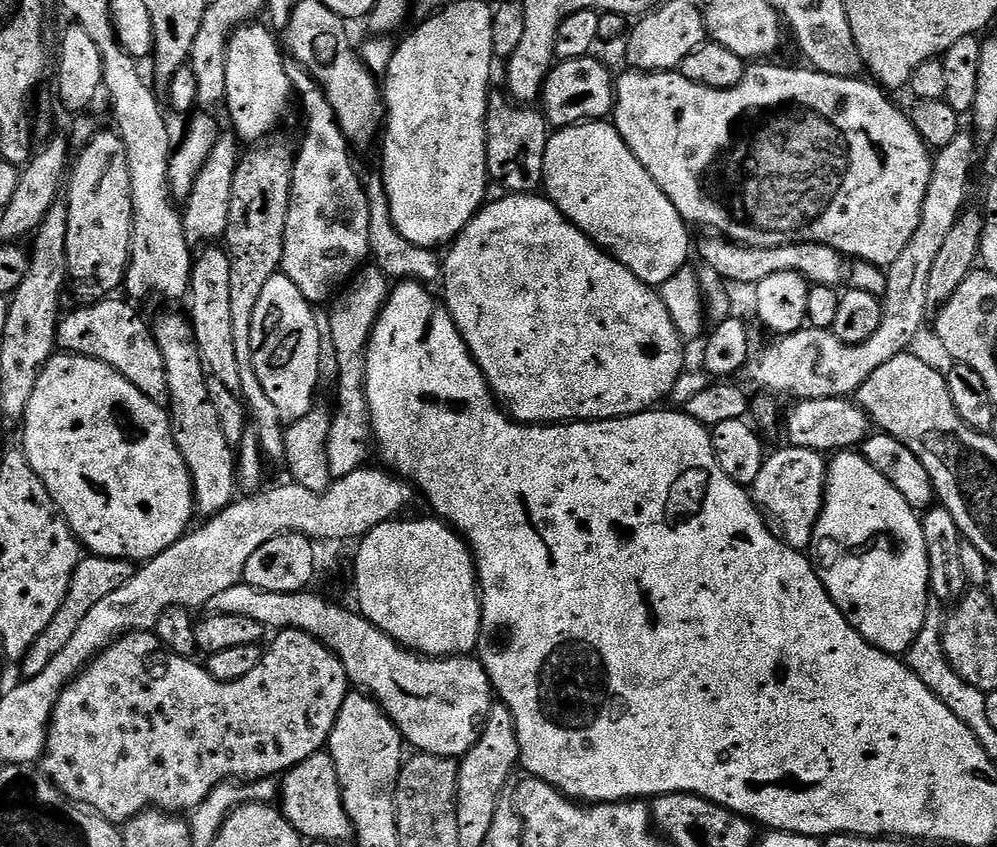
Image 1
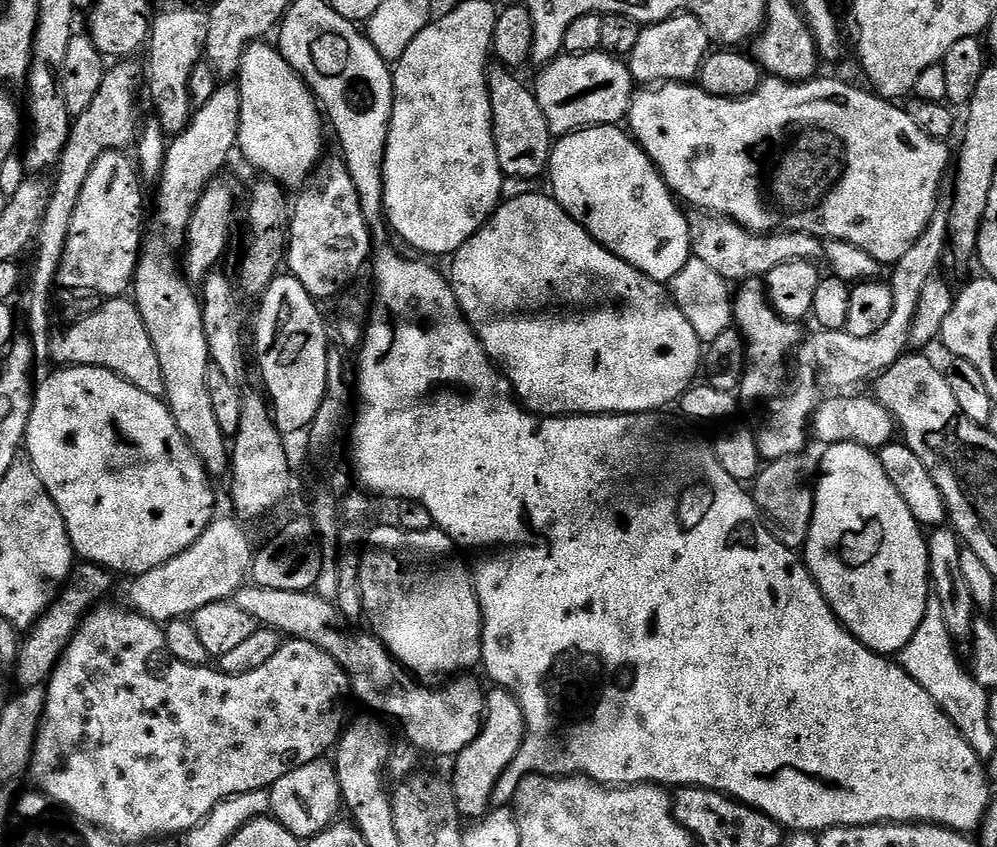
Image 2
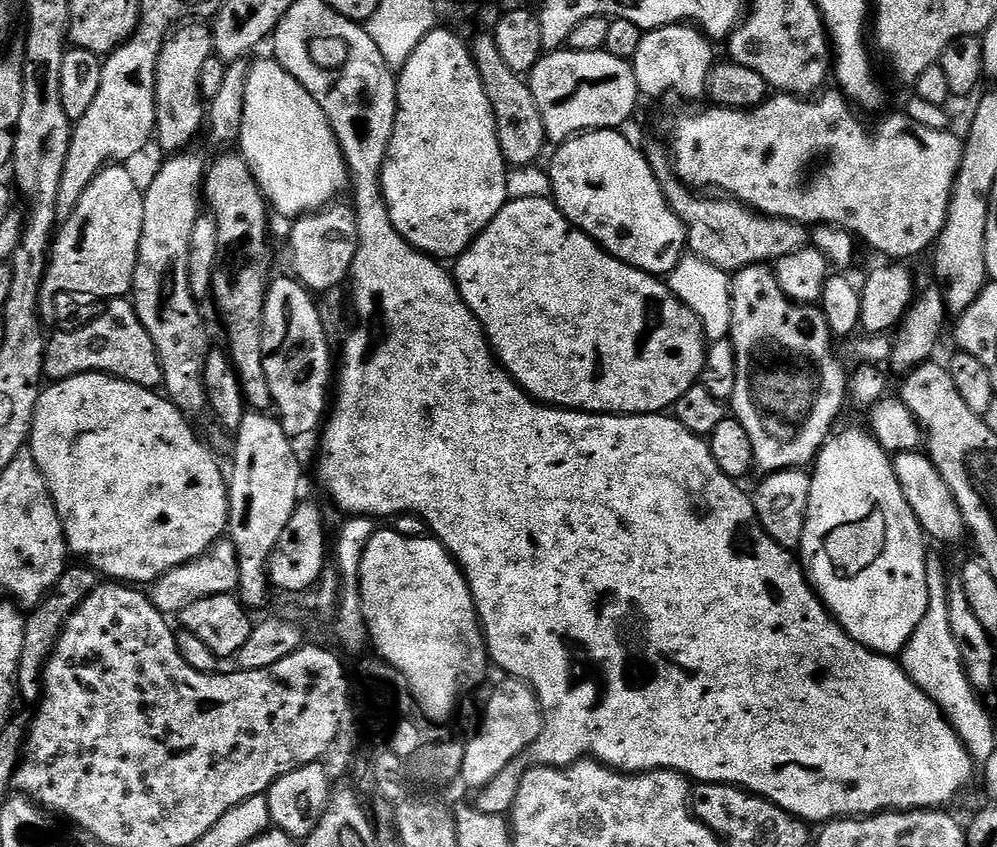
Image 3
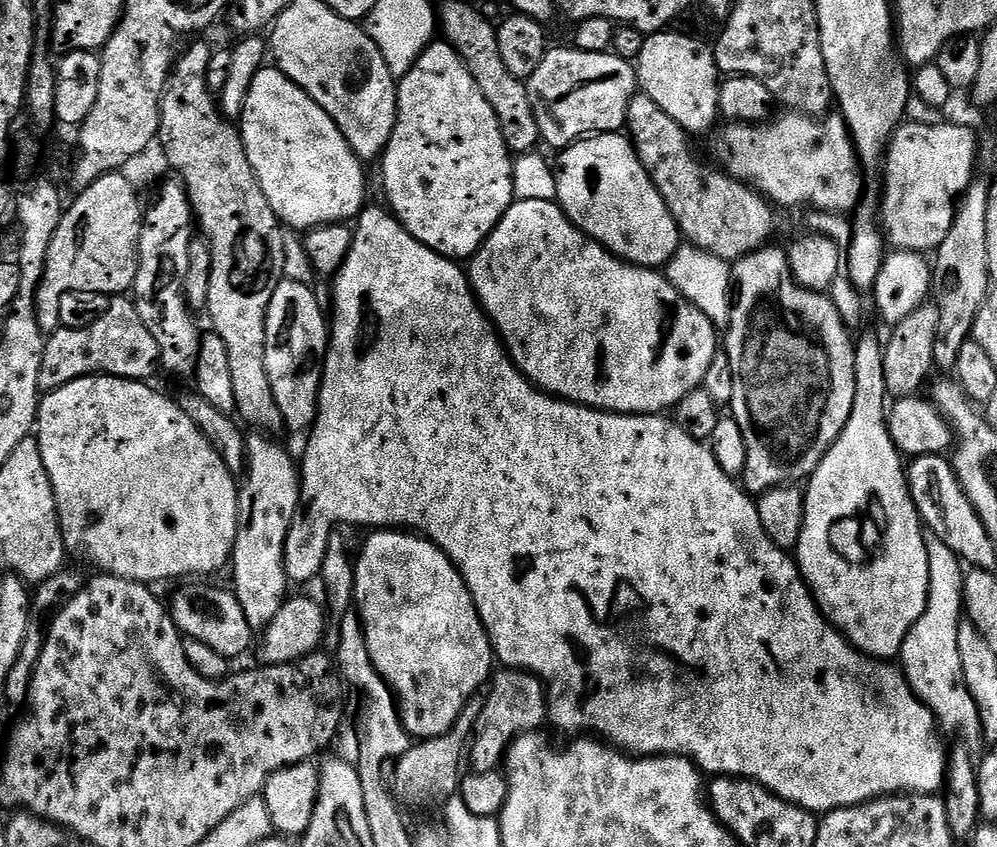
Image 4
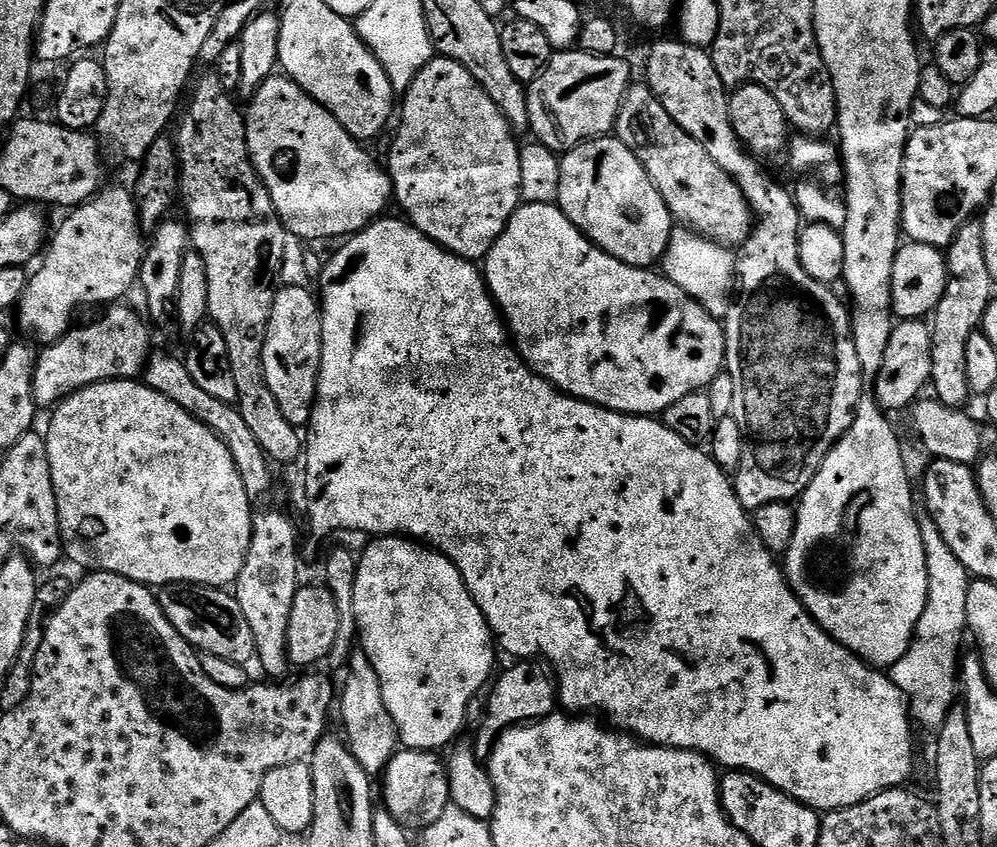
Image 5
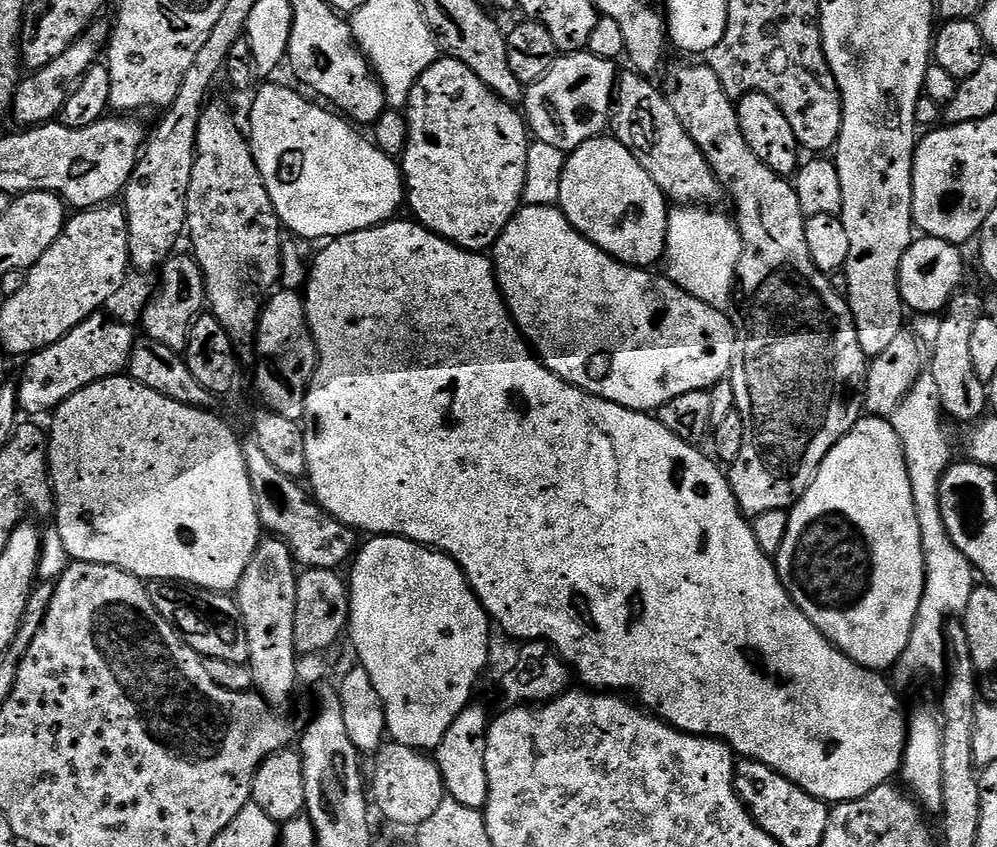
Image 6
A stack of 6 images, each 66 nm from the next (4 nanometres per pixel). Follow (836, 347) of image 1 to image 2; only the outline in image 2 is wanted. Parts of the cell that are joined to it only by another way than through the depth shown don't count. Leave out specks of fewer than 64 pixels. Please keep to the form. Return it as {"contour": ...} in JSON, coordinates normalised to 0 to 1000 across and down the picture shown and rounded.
{"contour":[[[940,248],[935,254],[935,261],[929,267],[929,272],[905,300],[905,305],[894,318],[895,331],[895,370],[873,399],[857,399],[852,392],[818,390],[814,398],[807,400],[800,412],[800,420],[810,430],[815,430],[832,452],[836,459],[851,460],[854,453],[863,453],[866,449],[874,450],[876,446],[888,439],[897,427],[912,414],[913,385],[917,380],[917,366],[921,364],[921,347],[925,347],[925,338],[934,326],[940,325],[939,311],[949,302],[951,293],[951,253],[950,249]]]}

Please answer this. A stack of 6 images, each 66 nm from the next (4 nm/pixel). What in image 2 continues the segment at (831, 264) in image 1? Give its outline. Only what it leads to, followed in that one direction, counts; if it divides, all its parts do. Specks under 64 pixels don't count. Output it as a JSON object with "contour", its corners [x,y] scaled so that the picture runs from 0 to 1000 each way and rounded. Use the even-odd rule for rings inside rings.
{"contour":[[[695,249],[690,255],[690,270],[694,282],[694,301],[708,309],[716,323],[731,333],[745,333],[769,327],[776,314],[797,307],[825,308],[826,290],[821,279],[803,274],[772,274],[759,276],[729,260],[727,255],[716,255],[712,250]],[[738,331],[738,332],[737,332]]]}

